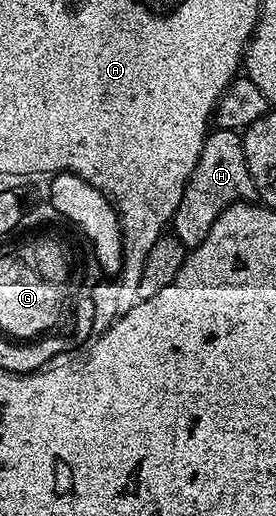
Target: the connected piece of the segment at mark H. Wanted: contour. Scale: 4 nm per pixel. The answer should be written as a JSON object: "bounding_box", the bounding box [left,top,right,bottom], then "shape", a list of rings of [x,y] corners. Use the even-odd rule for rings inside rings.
{"bounding_box":[172,129,256,248],"shape":[[[211,129],[204,140],[200,160],[182,193],[180,204],[174,213],[172,233],[188,248],[201,244],[208,236],[212,224],[234,202],[253,199],[256,187],[244,160],[242,135],[237,130]]]}

